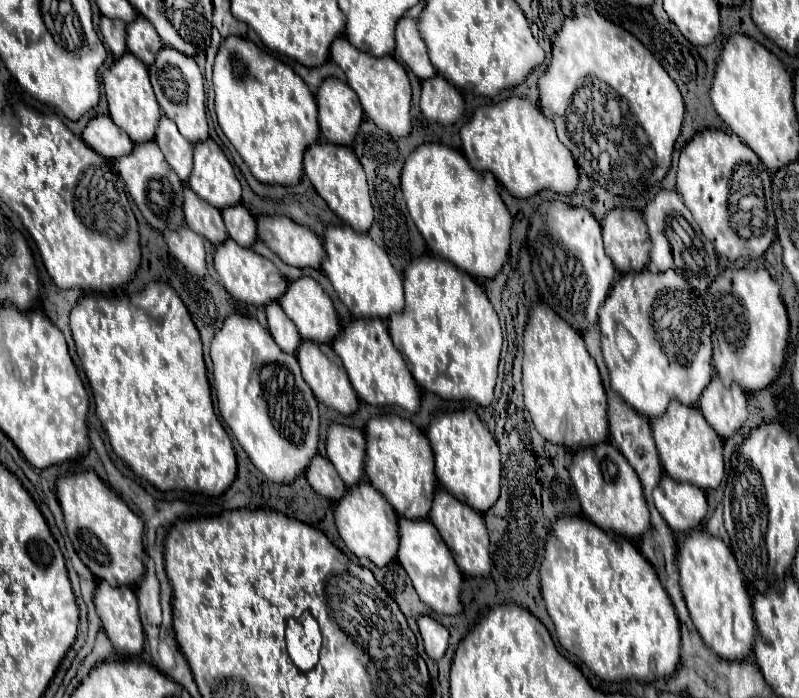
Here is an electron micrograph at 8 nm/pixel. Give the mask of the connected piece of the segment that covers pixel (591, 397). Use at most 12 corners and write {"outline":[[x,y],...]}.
{"outline":[[544,302],[524,332],[524,404],[562,446],[608,438],[582,336]]}

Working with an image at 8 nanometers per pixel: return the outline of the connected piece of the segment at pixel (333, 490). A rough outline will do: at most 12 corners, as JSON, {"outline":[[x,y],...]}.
{"outline":[[314,456],[304,474],[328,500],[340,500],[346,486],[328,458]]}

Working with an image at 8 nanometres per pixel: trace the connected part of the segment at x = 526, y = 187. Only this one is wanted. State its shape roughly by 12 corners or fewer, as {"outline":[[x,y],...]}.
{"outline":[[510,96],[460,130],[516,198],[572,194],[578,168],[538,106]]}

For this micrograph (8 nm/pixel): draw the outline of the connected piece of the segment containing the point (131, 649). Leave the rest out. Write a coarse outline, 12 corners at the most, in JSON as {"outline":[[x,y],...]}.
{"outline":[[100,580],[94,606],[116,654],[138,656],[136,594]]}

